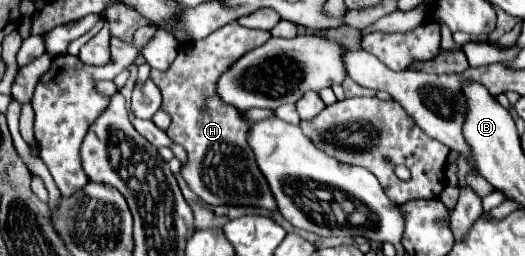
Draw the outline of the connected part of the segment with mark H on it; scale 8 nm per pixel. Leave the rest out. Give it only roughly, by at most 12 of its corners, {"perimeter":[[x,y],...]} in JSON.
{"perimeter":[[225,24],[151,72],[207,204],[277,212],[217,78],[269,30]]}

